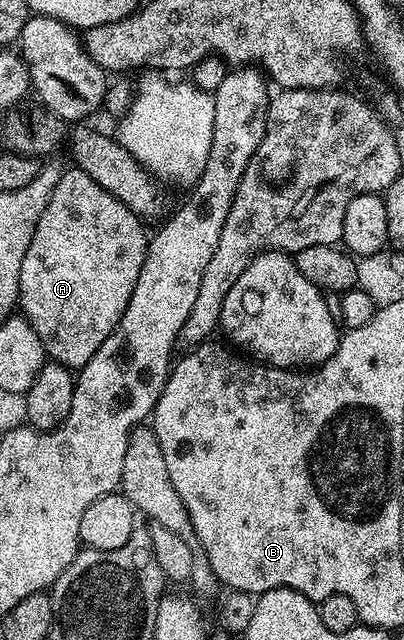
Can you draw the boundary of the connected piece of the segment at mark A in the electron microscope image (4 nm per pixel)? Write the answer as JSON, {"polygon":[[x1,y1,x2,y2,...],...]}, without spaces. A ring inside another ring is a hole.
{"polygon":[[79,169,71,170,65,170,61,174,58,185,50,197,50,205,46,205,46,213,38,217,38,229,34,229,34,241,30,241,30,249,26,249,26,258,22,260,18,307,24,318,30,321,34,333,38,333,38,341,42,341,45,356,51,362,61,363,66,368,79,369,88,364,90,357,94,357,94,353,98,353,102,341,106,341,106,337,114,333,122,313,126,313,126,305,130,305,130,293,134,293,134,285,138,285,138,273,142,273,142,265,146,261,149,236,144,235,145,224,126,204,115,199,110,193,106,193,106,189,102,189,102,185,98,185,98,181,94,181,94,177,90,177,86,172]]}

